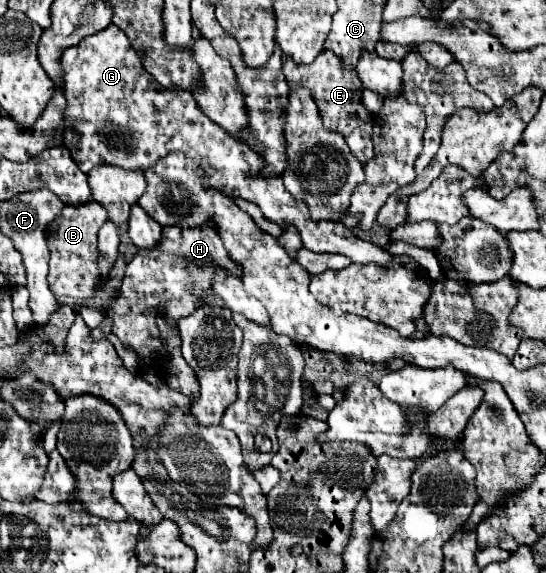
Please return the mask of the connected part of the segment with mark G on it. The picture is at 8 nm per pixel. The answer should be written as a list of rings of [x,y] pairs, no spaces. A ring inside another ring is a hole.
[[[108,25],[100,33],[82,39],[80,45],[68,47],[62,55],[62,69],[64,69],[64,91],[66,91],[64,121],[66,123],[84,121],[84,125],[66,125],[64,145],[70,149],[74,161],[80,165],[80,169],[84,173],[88,173],[98,163],[110,163],[110,165],[118,165],[124,169],[138,169],[138,167],[148,169],[168,151],[172,151],[172,149],[184,151],[190,159],[194,159],[198,165],[204,167],[206,175],[210,177],[210,185],[214,189],[218,189],[220,193],[224,193],[228,197],[242,197],[246,201],[256,203],[262,209],[262,213],[266,215],[266,219],[270,219],[282,227],[294,225],[300,231],[300,237],[302,237],[302,243],[306,249],[312,249],[316,253],[340,253],[340,255],[350,257],[354,263],[362,263],[362,265],[366,265],[366,263],[390,265],[392,263],[392,259],[394,259],[392,253],[388,253],[386,249],[382,249],[370,241],[360,239],[358,235],[350,233],[342,223],[312,221],[306,203],[296,201],[284,189],[280,177],[278,179],[258,177],[258,171],[262,167],[260,155],[246,143],[230,137],[228,131],[222,131],[218,127],[218,123],[210,121],[204,115],[204,111],[196,105],[190,91],[158,87],[158,83],[154,83],[154,79],[150,79],[150,73],[144,71],[142,61],[138,59],[138,53],[134,51],[134,47],[130,45],[128,37],[124,35],[124,31],[120,27]],[[246,175],[252,175],[252,179],[248,181]]]

